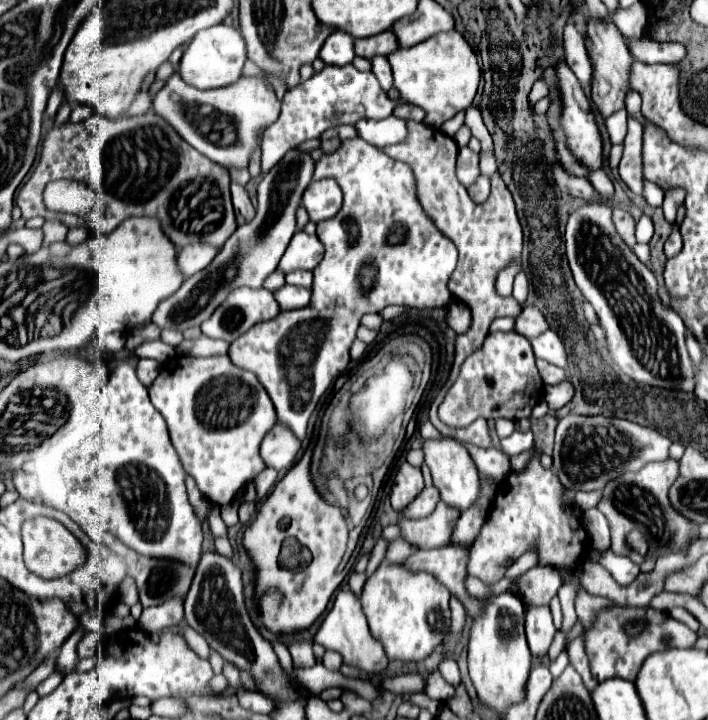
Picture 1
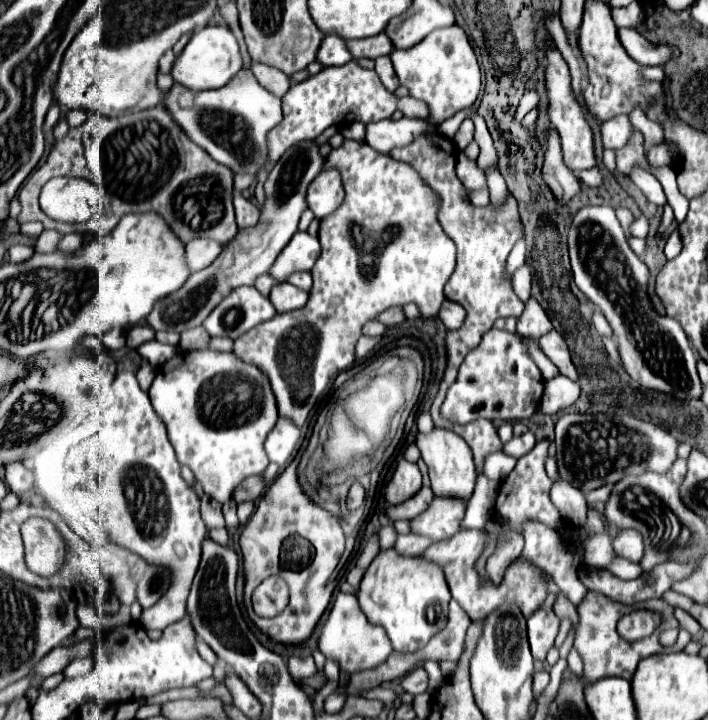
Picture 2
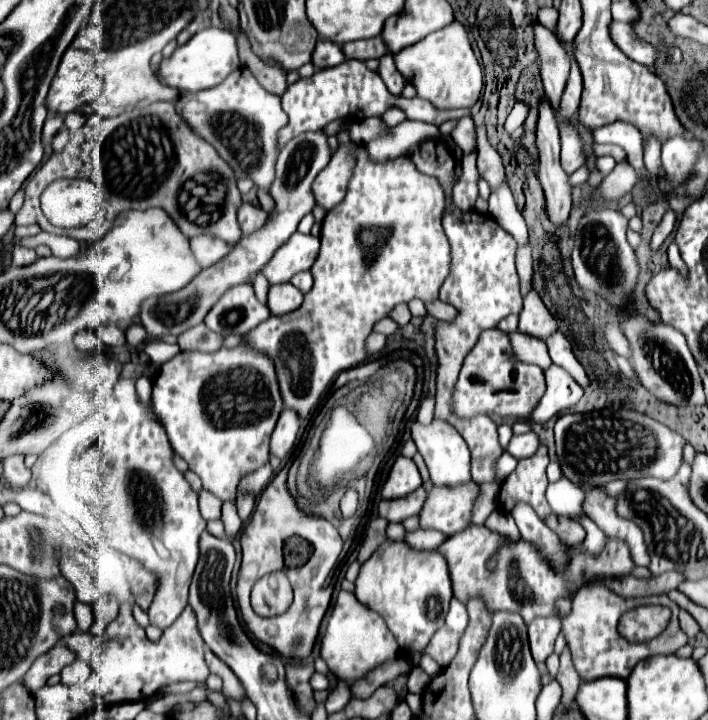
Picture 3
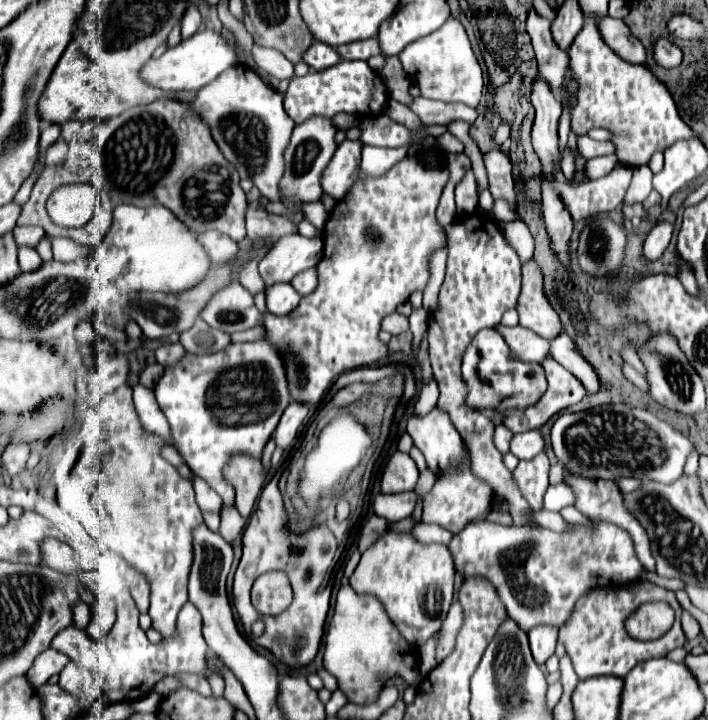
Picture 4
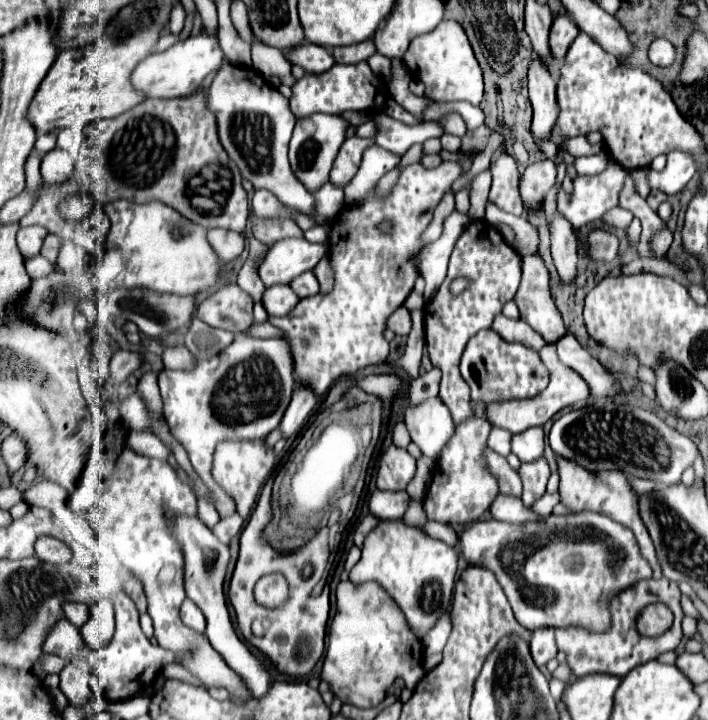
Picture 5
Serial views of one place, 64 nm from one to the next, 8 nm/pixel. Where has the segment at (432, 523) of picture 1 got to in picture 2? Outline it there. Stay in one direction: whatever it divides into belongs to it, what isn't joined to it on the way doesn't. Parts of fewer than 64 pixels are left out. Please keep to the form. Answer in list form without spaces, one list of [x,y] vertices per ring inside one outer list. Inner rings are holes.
[[[436,496],[432,508],[428,508],[424,516],[416,516],[410,522],[410,532],[418,536],[426,536],[432,542],[448,540],[460,530],[464,508],[466,504],[460,504],[460,500],[444,500]]]

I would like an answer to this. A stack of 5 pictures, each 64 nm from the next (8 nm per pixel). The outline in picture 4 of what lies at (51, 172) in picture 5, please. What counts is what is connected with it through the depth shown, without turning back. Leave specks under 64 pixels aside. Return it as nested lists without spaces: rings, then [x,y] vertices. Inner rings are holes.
[[[60,138],[46,150],[46,164],[62,164],[66,160],[66,152],[68,152],[68,144]]]

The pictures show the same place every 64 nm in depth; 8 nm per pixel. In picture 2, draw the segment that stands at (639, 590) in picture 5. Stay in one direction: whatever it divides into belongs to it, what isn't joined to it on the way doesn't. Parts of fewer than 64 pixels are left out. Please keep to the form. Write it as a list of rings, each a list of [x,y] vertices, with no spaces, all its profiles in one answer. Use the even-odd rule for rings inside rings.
[[[588,592],[586,600],[578,606],[578,614],[580,614],[580,624],[576,628],[576,638],[574,638],[574,648],[580,652],[582,660],[584,660],[584,676],[590,680],[590,682],[596,682],[596,680],[602,680],[606,676],[618,676],[618,678],[624,678],[624,680],[632,680],[636,668],[638,668],[638,662],[646,656],[652,656],[652,654],[660,654],[660,652],[666,652],[666,650],[684,650],[686,644],[692,640],[692,636],[680,628],[678,620],[674,618],[672,614],[672,606],[664,604],[662,598],[652,598],[652,600],[646,600],[646,602],[640,602],[640,604],[620,604],[620,602],[614,602],[602,594],[596,594],[596,592]],[[634,610],[650,610],[650,612],[658,612],[660,614],[660,626],[648,636],[648,638],[642,638],[638,642],[626,642],[618,630],[616,630],[616,624],[618,620],[624,616],[624,614],[630,614]],[[668,628],[678,628],[678,640],[674,644],[674,648],[662,648],[660,642],[658,642],[658,634],[662,630],[668,630]]]

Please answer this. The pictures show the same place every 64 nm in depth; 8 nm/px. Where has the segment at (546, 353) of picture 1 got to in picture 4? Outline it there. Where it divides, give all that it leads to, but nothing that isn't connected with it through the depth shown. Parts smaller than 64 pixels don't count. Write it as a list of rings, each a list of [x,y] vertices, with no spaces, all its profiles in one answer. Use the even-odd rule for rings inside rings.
[[[562,332],[554,340],[550,340],[550,354],[558,364],[562,364],[566,370],[570,370],[584,384],[588,394],[598,392],[598,376],[596,376],[594,368],[580,356],[580,352],[576,350],[576,344],[572,342],[572,338],[566,332]]]

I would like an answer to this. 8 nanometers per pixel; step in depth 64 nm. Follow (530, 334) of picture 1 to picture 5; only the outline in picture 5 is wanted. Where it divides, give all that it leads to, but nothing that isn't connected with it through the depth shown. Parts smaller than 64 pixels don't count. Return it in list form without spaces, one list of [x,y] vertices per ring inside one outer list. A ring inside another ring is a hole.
[[[538,254],[522,258],[522,282],[516,294],[520,320],[532,326],[546,342],[566,334],[562,316],[548,290],[548,270]]]

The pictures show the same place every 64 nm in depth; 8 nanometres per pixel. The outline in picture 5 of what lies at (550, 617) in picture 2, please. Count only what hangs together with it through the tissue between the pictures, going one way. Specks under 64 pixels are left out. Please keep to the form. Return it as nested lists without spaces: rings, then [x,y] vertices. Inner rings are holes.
[[[536,628],[532,632],[530,652],[536,666],[544,666],[548,660],[552,660],[558,652],[556,642],[554,642],[554,628]]]

